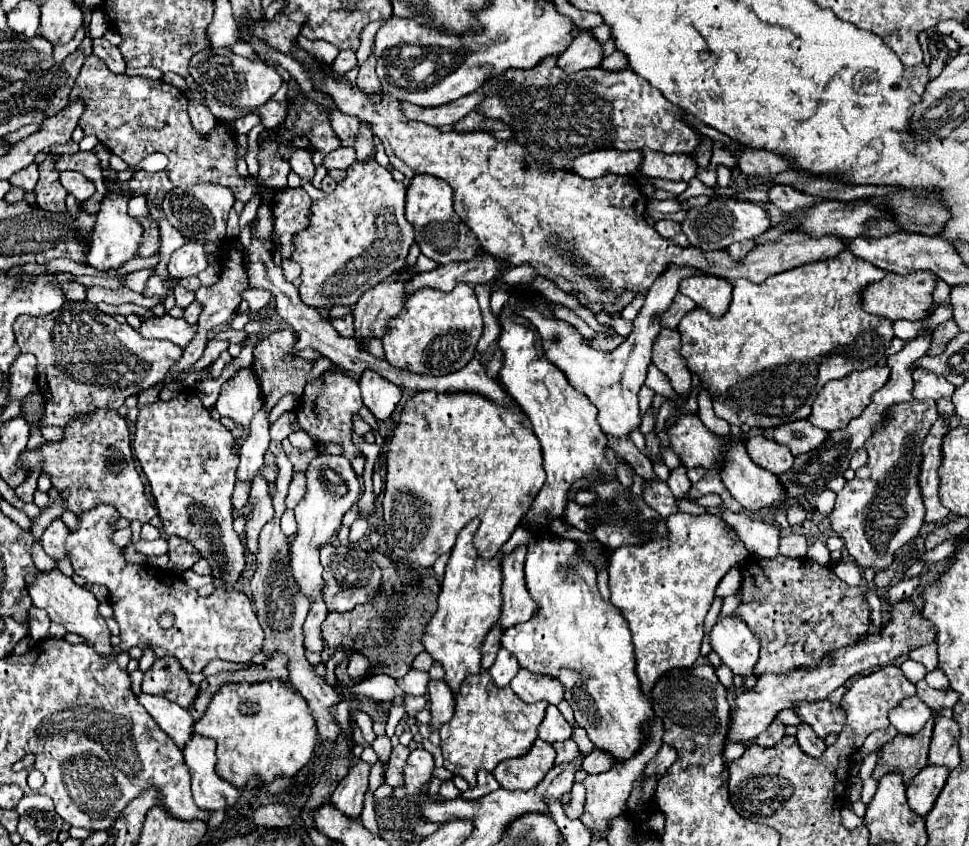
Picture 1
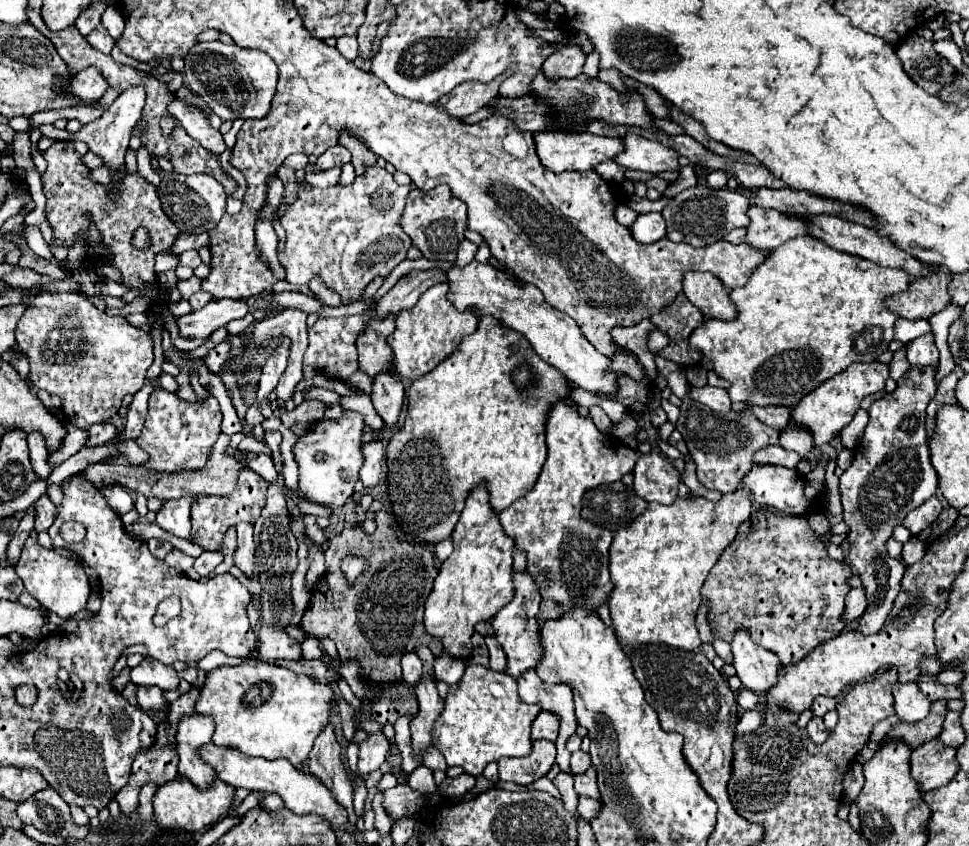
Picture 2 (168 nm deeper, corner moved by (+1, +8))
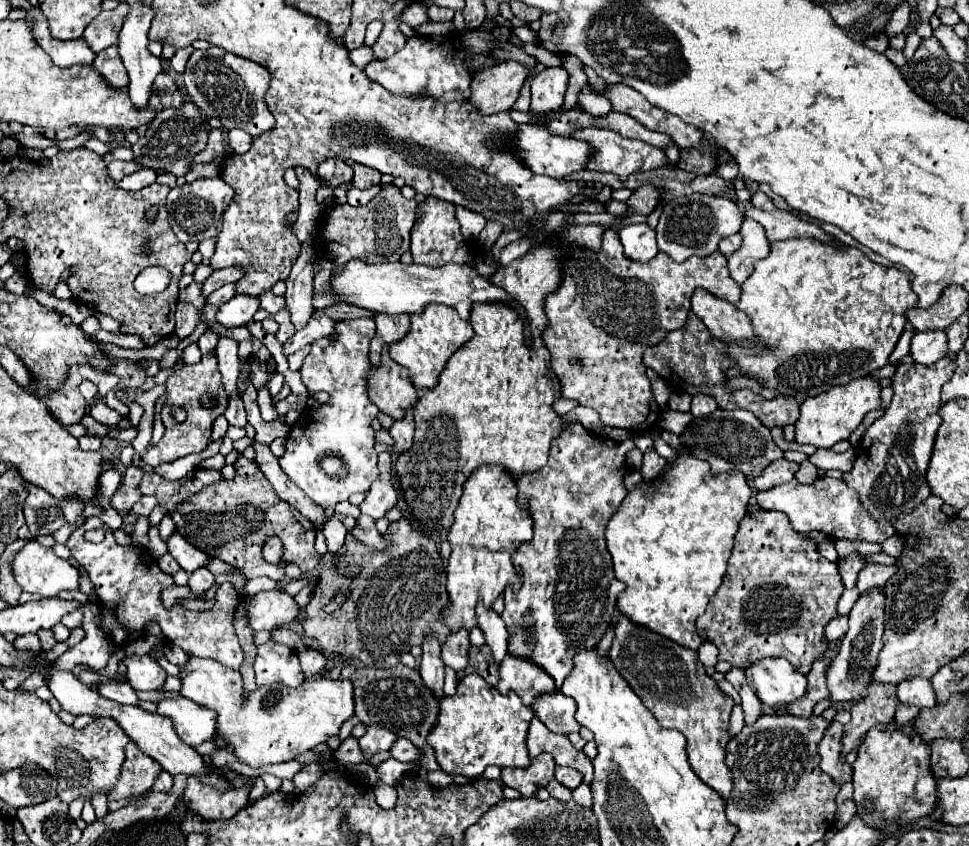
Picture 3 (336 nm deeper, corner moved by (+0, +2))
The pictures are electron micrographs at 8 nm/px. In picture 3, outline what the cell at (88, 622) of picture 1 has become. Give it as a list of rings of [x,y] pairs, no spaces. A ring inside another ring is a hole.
[[[35,540],[27,542],[17,552],[13,560],[13,574],[25,592],[45,598],[57,596],[59,590],[79,588],[77,568]]]

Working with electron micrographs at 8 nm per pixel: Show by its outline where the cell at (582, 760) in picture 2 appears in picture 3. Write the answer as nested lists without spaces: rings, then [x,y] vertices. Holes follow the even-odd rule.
[[[561,766],[555,768],[555,778],[557,778],[563,786],[567,786],[567,788],[571,788],[571,790],[575,790],[575,788],[583,782],[581,772],[577,772],[577,770],[573,770],[573,768],[561,768]]]

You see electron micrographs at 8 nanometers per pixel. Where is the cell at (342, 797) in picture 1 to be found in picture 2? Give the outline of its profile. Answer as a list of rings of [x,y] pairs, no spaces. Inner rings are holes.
[[[382,732],[370,734],[368,740],[360,744],[360,754],[358,754],[358,776],[364,780],[366,774],[372,770],[378,770],[380,764],[384,762],[384,756],[388,752],[390,744]]]

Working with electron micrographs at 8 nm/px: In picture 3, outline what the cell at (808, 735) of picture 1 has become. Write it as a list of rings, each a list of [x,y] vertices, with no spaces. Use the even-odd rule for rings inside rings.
[[[831,722],[819,744],[821,770],[831,778],[835,778],[837,786],[851,782],[851,766],[845,762],[845,756],[841,752],[843,748],[841,738],[843,738],[843,726],[839,722]]]

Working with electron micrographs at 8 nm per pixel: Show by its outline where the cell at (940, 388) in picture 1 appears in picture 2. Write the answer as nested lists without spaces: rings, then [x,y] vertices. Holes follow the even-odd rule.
[[[926,334],[926,336],[912,340],[906,348],[906,358],[912,366],[918,366],[918,368],[936,366],[938,364],[938,350],[934,346],[934,336]]]

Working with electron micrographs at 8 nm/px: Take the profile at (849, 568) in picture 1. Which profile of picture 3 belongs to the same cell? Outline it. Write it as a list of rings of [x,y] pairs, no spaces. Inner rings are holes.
[[[823,540],[823,542],[817,542],[817,552],[819,552],[823,558],[831,560],[831,562],[837,562],[837,558],[839,558],[839,554],[837,554],[837,550],[835,550],[833,540]]]

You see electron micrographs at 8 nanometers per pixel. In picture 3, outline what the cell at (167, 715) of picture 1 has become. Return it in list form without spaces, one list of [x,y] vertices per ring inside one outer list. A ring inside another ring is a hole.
[[[97,682],[97,692],[109,700],[119,704],[137,704],[135,690],[129,684],[113,684],[113,682]]]

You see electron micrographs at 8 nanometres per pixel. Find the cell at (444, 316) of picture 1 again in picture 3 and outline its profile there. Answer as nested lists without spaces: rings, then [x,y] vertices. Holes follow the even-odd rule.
[[[429,304],[423,314],[411,316],[411,332],[397,344],[389,346],[389,356],[409,370],[415,388],[433,388],[439,382],[447,360],[473,336],[473,326],[461,320],[455,310],[441,304]]]

